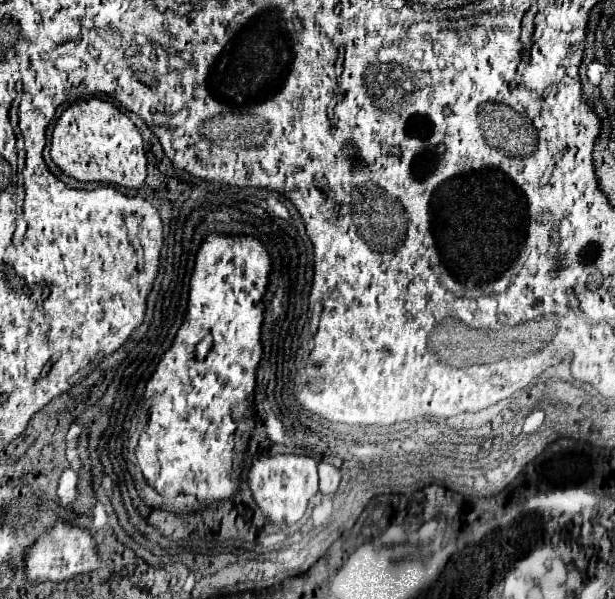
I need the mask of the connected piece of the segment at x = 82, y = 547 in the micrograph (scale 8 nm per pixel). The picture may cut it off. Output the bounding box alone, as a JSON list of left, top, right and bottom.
[25,522,99,582]

